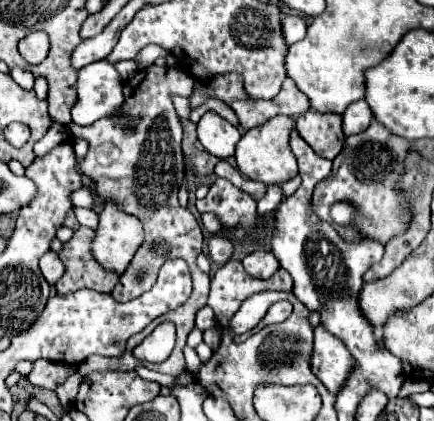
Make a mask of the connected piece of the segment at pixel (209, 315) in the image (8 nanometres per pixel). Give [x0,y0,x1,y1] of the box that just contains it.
[196,305,216,331]

